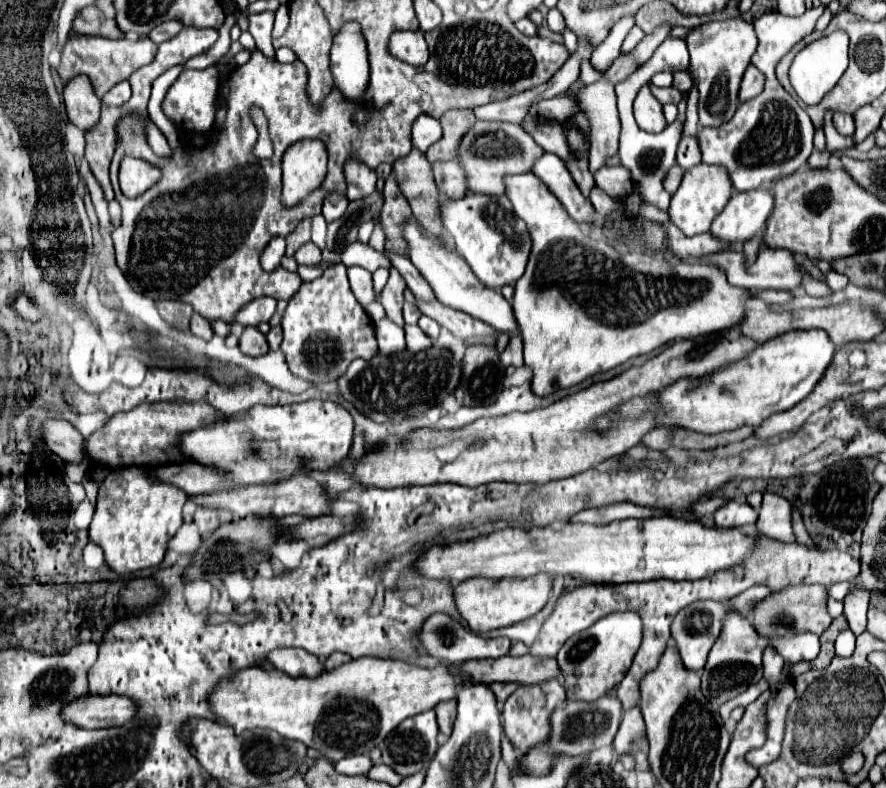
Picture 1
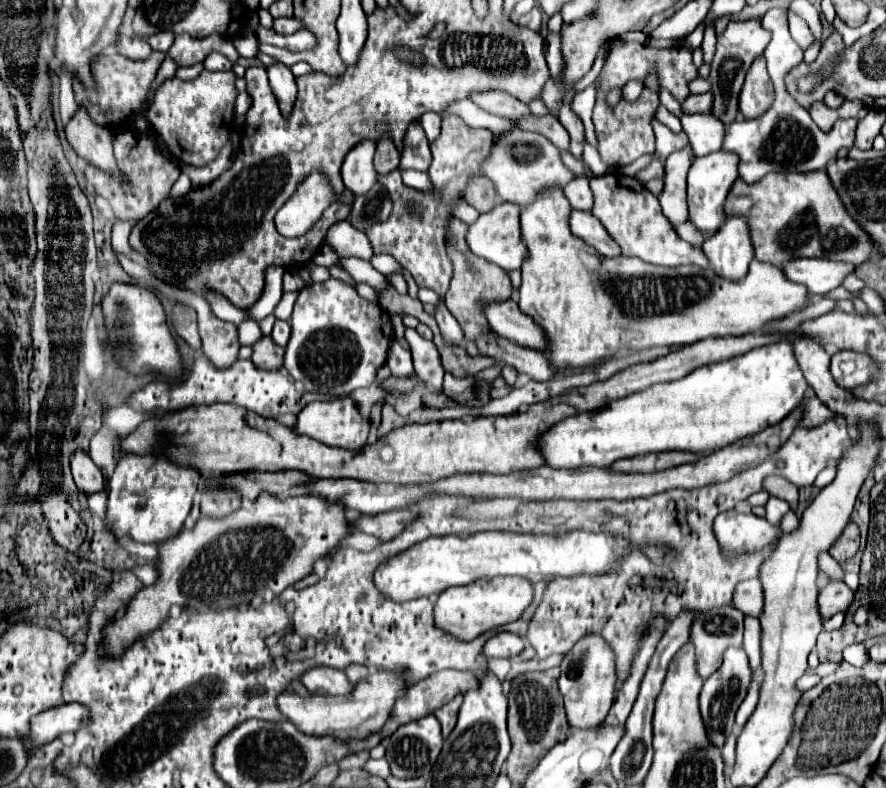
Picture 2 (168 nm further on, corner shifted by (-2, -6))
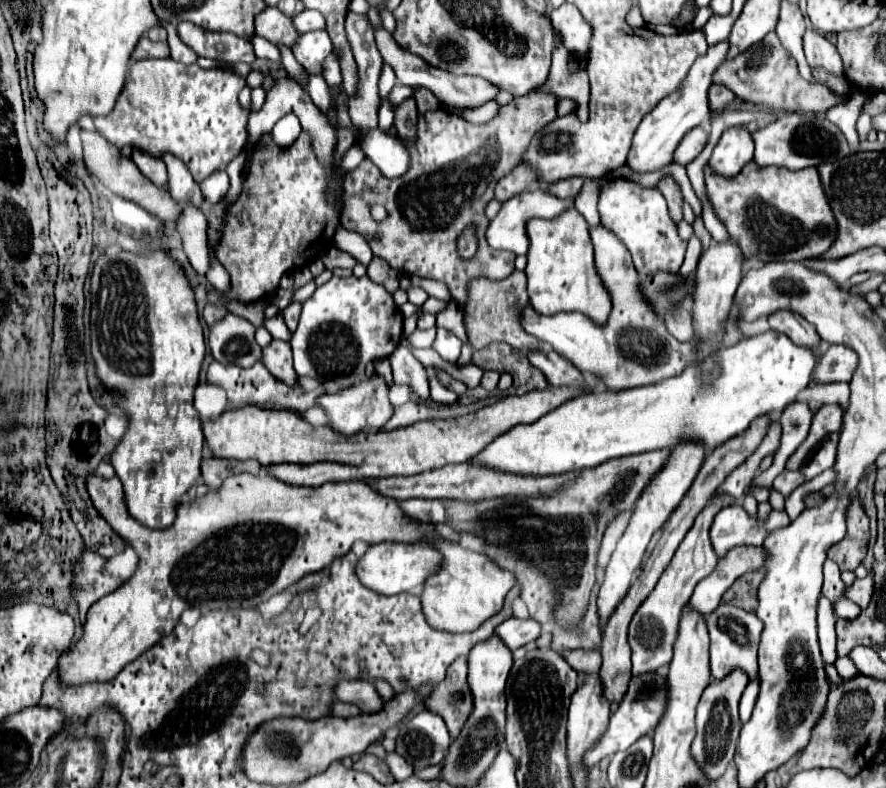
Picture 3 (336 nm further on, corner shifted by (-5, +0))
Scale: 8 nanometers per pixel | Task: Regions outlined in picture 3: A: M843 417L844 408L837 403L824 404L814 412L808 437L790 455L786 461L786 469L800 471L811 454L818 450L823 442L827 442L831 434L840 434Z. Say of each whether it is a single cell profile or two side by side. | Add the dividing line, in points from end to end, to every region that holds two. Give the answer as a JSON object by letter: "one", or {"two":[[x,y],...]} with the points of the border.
{"A":"one"}

